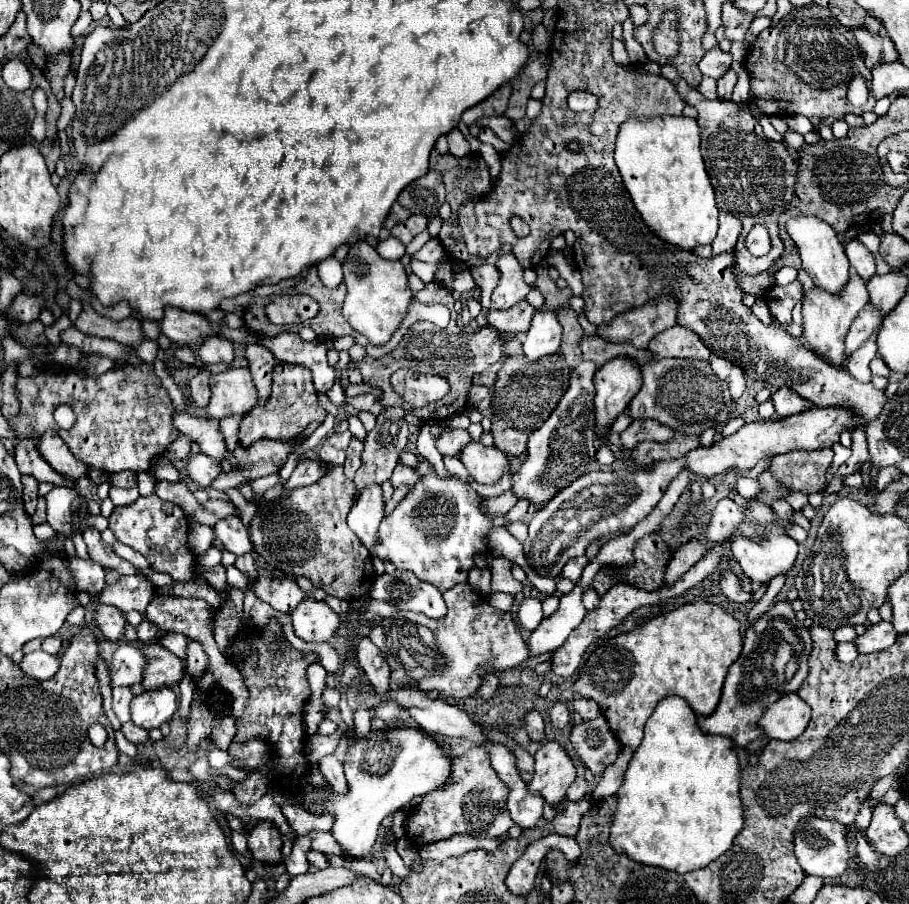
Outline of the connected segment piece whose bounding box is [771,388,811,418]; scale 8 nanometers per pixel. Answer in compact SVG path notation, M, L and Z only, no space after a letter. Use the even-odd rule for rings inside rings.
M779 388L777 392L771 394L771 400L773 400L773 404L775 404L775 412L777 412L779 416L783 416L783 418L801 412L805 406L811 406L811 404L805 402L801 396L793 394L793 390L789 390L789 388Z

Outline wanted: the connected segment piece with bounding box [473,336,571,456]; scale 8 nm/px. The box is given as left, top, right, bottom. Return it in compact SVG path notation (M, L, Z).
M515 336L507 338L503 358L495 366L489 366L485 372L473 378L473 382L477 380L477 384L489 386L489 396L481 404L477 404L477 408L481 406L481 414L487 416L493 424L495 446L509 456L521 456L525 454L529 434L537 430L537 426L541 426L545 418L549 418L565 390L569 390L571 368L565 364L559 352L537 362L529 362Z

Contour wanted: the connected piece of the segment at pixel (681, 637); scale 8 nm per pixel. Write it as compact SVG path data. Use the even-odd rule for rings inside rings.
M691 602L597 646L579 670L573 692L599 704L623 750L616 761L605 768L593 796L607 798L619 790L627 762L643 738L643 726L661 698L681 696L703 716L717 708L725 674L741 654L743 642L739 628L741 624L721 606Z

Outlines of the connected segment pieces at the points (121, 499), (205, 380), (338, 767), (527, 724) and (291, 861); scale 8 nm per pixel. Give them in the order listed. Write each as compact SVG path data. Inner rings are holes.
M111 486L111 492L109 492L109 498L111 498L111 502L115 504L115 506L121 506L121 504L129 504L129 502L133 502L133 500L137 500L139 498L139 488L137 486L133 486L133 488L115 488L115 486Z
M199 370L199 372L195 374L195 378L189 382L191 398L193 398L195 404L201 406L201 408L205 408L205 406L209 404L209 396L211 396L211 392L209 392L209 376L211 376L209 370Z
M335 754L323 756L319 760L317 768L323 772L327 782L331 782L331 786L337 788L337 792L343 792L347 788L347 780L345 780L345 774L343 774L343 764L339 762L339 758Z
M531 710L531 712L525 714L523 728L525 728L527 736L535 742L541 742L545 738L545 722L543 722L543 716L537 710Z
M299 836L297 842L293 844L293 850L291 854L285 858L285 864L287 864L287 872L291 876L297 876L297 874L303 874L309 870L309 862L305 858L305 852L311 848L311 840L309 836Z

